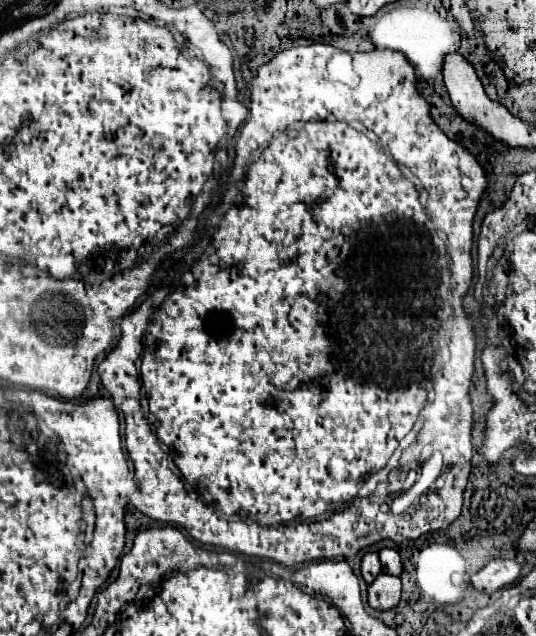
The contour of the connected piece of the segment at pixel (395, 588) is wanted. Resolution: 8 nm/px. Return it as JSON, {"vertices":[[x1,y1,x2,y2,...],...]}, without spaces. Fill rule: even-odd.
{"vertices":[[380,574,370,586,368,586,368,604,374,610,390,610,400,602,402,584,400,578]]}

